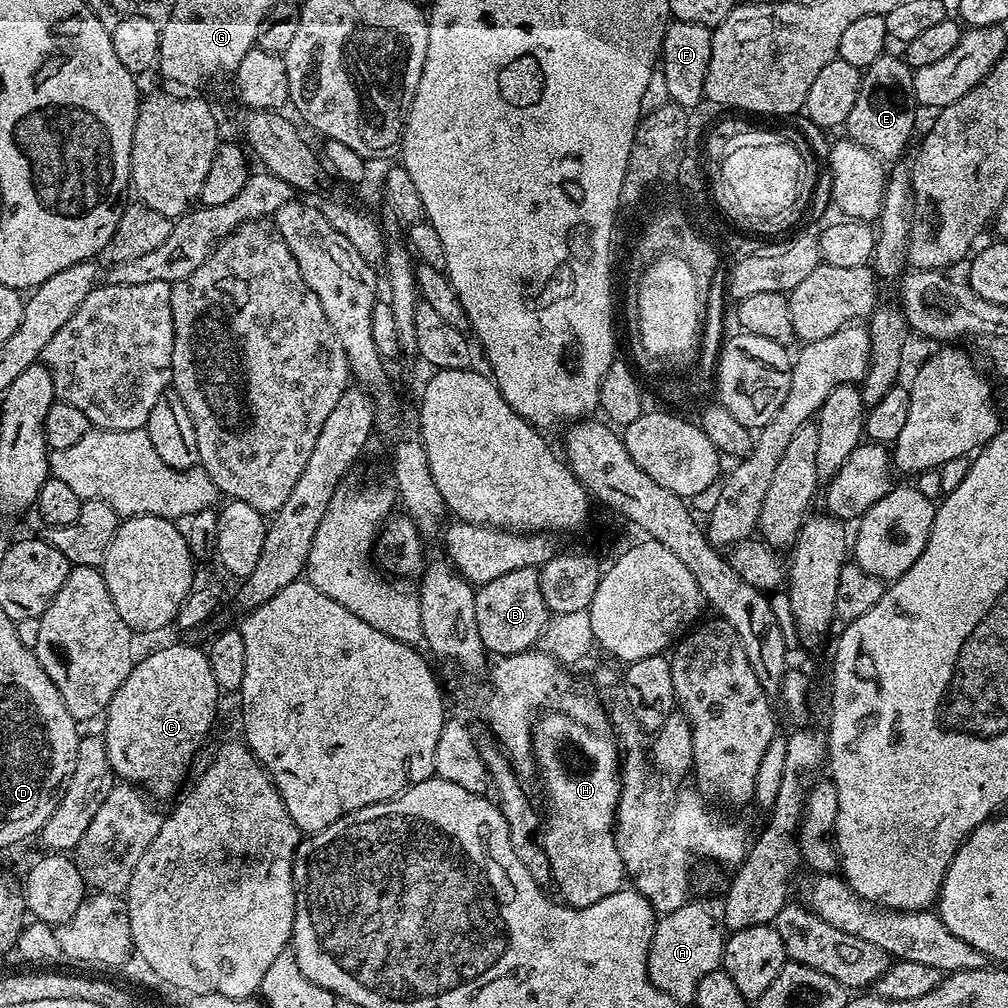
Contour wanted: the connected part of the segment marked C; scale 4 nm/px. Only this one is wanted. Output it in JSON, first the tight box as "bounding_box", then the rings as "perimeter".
{"bounding_box":[102,644,222,797],"perimeter":[[[168,644],[165,648],[150,653],[144,661],[141,659],[113,695],[102,720],[104,745],[113,773],[121,781],[137,785],[153,797],[175,797],[181,791],[180,783],[188,776],[188,767],[191,766],[196,751],[203,746],[204,739],[216,720],[216,703],[220,699],[222,693],[214,682],[214,670],[210,670],[208,653],[203,647]]]}

